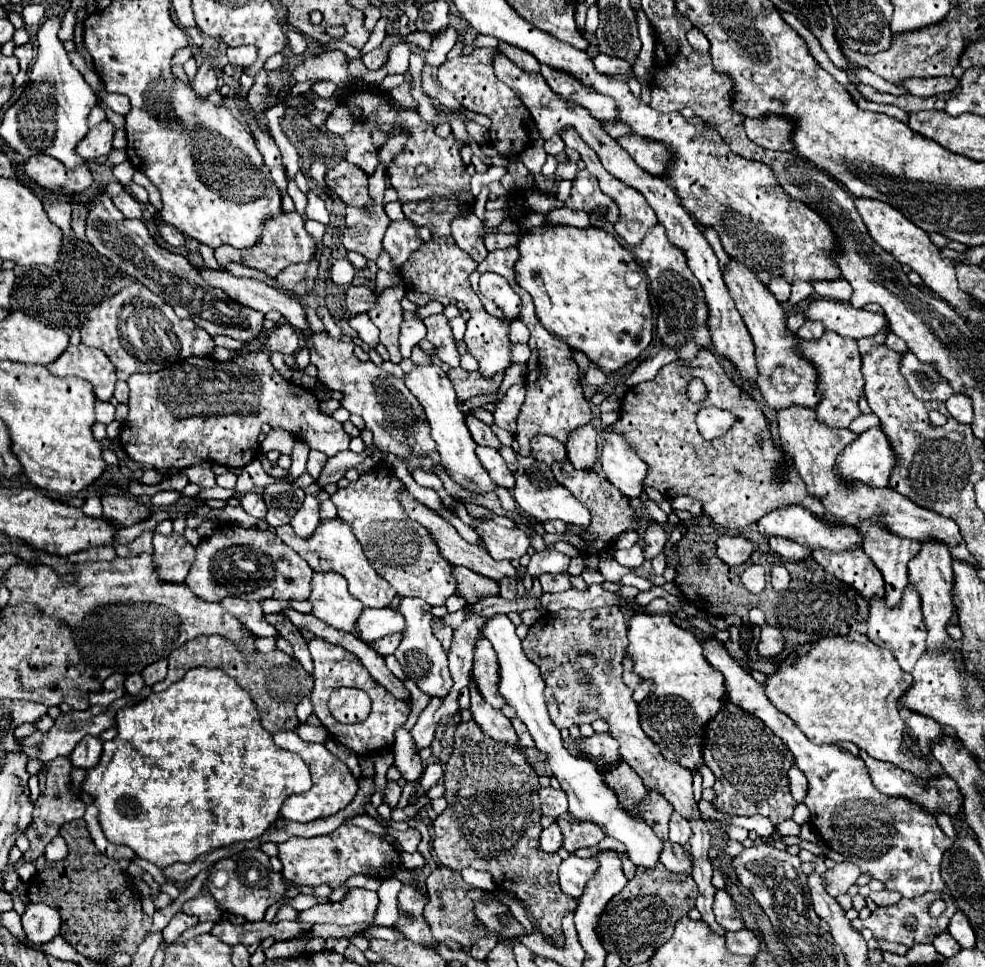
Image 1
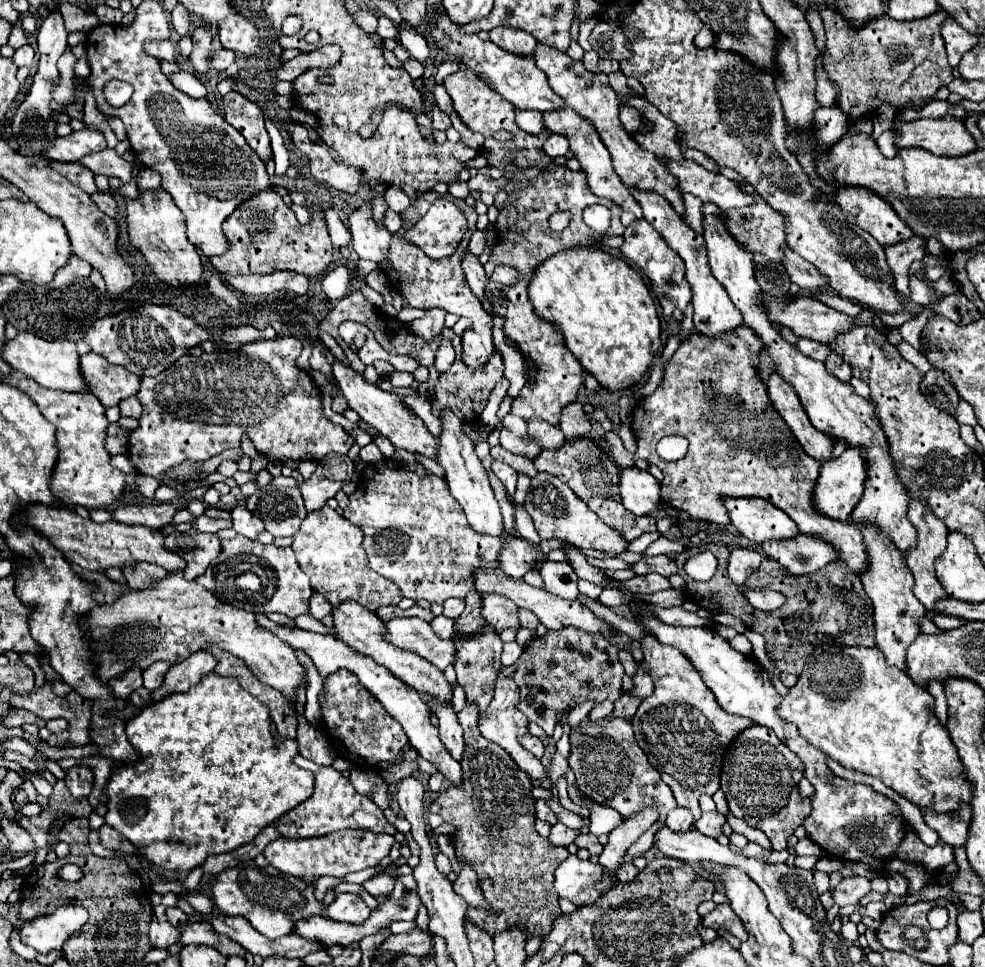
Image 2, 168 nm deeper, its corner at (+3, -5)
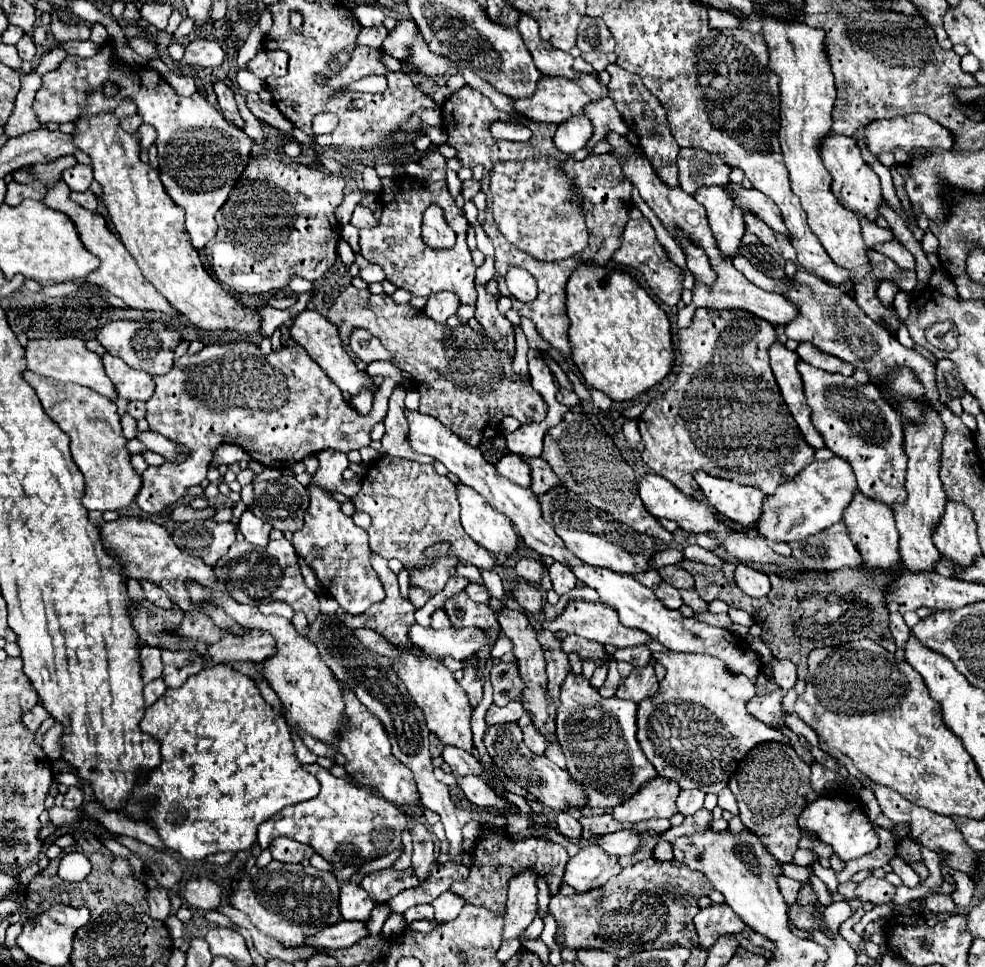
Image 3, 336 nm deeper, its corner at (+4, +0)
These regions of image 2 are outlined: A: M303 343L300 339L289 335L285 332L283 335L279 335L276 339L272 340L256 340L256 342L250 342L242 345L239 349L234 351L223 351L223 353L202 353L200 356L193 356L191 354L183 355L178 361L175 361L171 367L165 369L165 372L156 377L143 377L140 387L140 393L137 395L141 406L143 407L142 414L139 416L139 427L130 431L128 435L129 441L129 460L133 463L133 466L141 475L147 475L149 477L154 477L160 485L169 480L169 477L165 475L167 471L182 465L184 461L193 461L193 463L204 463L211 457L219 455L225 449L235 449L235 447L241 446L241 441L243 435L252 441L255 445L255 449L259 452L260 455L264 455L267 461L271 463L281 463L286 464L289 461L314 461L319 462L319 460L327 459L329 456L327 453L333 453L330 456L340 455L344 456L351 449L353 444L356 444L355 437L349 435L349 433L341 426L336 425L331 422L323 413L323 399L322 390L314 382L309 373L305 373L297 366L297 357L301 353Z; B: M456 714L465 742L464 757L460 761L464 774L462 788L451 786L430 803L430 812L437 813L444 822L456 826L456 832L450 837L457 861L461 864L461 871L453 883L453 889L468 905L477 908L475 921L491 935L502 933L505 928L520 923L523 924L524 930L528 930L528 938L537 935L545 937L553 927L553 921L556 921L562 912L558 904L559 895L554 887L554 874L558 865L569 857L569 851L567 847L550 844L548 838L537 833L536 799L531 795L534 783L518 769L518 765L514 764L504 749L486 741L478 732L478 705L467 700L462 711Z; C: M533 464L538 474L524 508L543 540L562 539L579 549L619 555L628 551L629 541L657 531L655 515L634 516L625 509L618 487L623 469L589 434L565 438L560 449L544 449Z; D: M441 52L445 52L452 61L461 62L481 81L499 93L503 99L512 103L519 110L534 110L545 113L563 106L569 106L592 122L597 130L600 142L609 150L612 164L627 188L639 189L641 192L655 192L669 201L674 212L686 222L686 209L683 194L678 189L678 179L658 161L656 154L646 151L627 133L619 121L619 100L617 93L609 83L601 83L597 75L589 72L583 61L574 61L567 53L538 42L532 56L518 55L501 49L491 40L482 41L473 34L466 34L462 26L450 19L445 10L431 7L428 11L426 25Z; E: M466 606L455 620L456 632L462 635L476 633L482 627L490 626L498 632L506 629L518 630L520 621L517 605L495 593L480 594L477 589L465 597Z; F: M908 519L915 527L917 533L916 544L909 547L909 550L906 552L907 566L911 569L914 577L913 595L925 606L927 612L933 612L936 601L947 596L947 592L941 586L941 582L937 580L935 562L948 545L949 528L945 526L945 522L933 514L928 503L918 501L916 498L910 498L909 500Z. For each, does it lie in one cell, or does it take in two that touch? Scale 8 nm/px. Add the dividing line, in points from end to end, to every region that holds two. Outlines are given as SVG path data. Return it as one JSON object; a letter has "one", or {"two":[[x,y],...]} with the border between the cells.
{"A":"one","B":{"two":[[457,856],[462,857],[476,874],[478,887],[485,901],[484,907],[477,908]]},"C":{"two":[[538,472],[549,472],[562,480],[603,521],[619,531],[628,541]]},"D":{"two":[[533,56],[534,63],[546,76],[548,85],[565,105]]},"E":{"two":[[480,594],[480,613],[488,625]]},"F":"one"}

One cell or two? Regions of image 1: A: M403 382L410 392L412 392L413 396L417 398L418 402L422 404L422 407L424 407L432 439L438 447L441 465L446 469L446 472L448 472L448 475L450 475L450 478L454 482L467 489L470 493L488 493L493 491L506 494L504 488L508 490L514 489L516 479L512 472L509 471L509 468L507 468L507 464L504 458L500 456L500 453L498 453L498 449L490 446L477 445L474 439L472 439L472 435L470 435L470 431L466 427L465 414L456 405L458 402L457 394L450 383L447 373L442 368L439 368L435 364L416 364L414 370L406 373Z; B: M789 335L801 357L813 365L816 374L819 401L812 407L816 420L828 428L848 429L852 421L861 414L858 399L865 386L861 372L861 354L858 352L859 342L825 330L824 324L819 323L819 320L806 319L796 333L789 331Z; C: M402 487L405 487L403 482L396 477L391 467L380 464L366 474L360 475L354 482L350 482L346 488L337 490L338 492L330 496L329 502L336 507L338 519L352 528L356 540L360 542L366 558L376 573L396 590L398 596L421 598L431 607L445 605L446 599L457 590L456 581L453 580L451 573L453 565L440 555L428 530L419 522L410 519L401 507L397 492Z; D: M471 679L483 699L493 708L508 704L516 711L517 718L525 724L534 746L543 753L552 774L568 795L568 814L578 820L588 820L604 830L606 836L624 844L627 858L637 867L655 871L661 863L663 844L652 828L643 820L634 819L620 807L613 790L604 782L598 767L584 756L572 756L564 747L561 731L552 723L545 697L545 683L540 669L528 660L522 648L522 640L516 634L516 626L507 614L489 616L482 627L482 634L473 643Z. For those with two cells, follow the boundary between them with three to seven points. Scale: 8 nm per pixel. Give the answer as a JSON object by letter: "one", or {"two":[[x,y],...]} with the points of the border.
{"A":{"two":[[477,445],[474,449],[476,459],[489,476],[503,488]]},"B":{"two":[[825,330],[817,339],[803,339],[795,333]]},"C":"one","D":{"two":[[482,633],[491,644],[496,657],[496,686],[505,703]]}}

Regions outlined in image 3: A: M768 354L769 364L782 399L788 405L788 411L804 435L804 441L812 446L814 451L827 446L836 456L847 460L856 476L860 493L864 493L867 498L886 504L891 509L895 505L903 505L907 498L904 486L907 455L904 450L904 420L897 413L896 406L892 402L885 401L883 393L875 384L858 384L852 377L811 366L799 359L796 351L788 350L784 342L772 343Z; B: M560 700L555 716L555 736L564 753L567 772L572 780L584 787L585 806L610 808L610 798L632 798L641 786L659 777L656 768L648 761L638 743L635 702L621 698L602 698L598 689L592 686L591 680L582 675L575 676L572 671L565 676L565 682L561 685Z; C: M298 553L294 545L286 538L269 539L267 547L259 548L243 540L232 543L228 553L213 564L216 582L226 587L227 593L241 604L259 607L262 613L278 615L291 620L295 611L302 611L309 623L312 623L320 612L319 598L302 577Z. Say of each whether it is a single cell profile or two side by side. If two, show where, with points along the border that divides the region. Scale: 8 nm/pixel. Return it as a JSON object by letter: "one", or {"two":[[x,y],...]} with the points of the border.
{"A":{"two":[[798,358],[796,369],[801,378],[802,390],[808,407],[808,416],[825,445]]},"B":"one","C":{"two":[[259,607],[274,600],[281,600],[294,611]]}}

